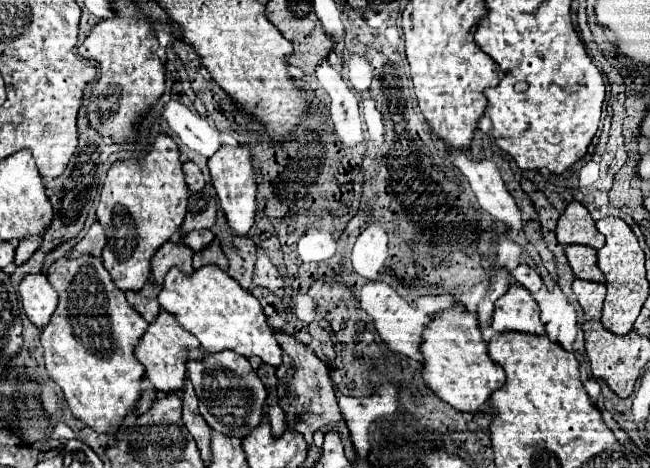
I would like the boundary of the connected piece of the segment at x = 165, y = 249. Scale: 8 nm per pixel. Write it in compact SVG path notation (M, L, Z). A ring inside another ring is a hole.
M175 241L163 243L163 247L159 247L159 251L155 251L151 259L153 279L157 283L163 283L163 277L171 267L179 267L181 271L187 271L187 275L191 275L193 273L193 249L187 247L185 243L175 243Z

